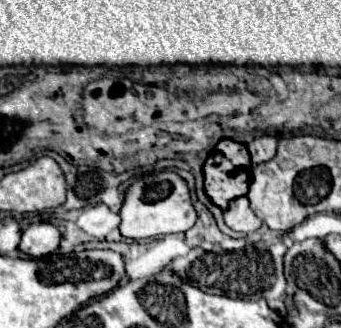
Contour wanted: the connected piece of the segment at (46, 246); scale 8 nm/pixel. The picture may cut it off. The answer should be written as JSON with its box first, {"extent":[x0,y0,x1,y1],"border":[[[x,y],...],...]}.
{"extent":[19,223,61,257],"border":[[[33,223],[19,243],[19,249],[29,257],[45,257],[59,249],[61,233],[53,223]]]}

